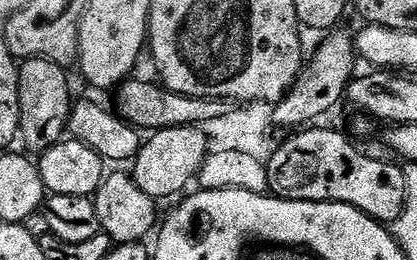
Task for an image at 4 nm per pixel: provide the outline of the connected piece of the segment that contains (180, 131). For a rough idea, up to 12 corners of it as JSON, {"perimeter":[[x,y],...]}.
{"perimeter":[[197,126],[158,128],[131,175],[164,202],[196,181],[209,155]]}

